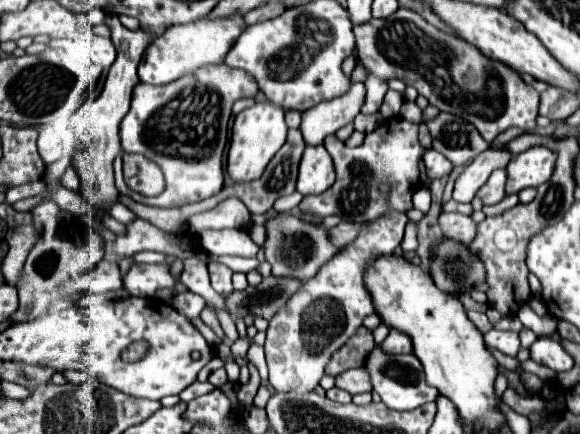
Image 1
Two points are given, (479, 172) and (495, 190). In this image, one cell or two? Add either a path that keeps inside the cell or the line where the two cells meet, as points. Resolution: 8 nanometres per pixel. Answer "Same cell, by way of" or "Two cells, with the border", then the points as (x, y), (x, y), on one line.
Two cells, with the border (476, 196), (477, 192), (485, 185), (485, 182), (487, 182), (489, 176), (496, 169), (506, 169)

